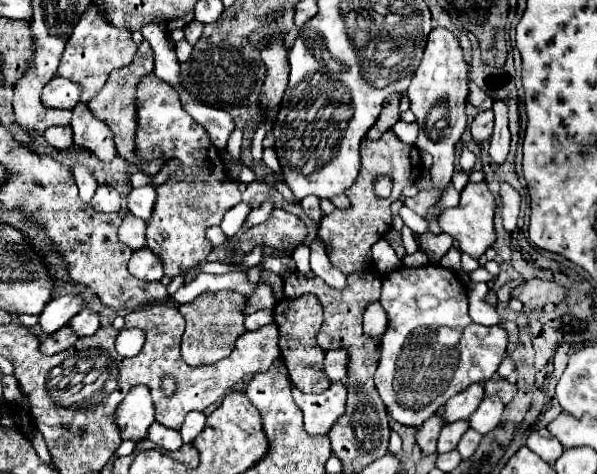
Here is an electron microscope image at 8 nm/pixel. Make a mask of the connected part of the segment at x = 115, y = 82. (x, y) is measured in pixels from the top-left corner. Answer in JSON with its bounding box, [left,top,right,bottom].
[88,43,162,173]

